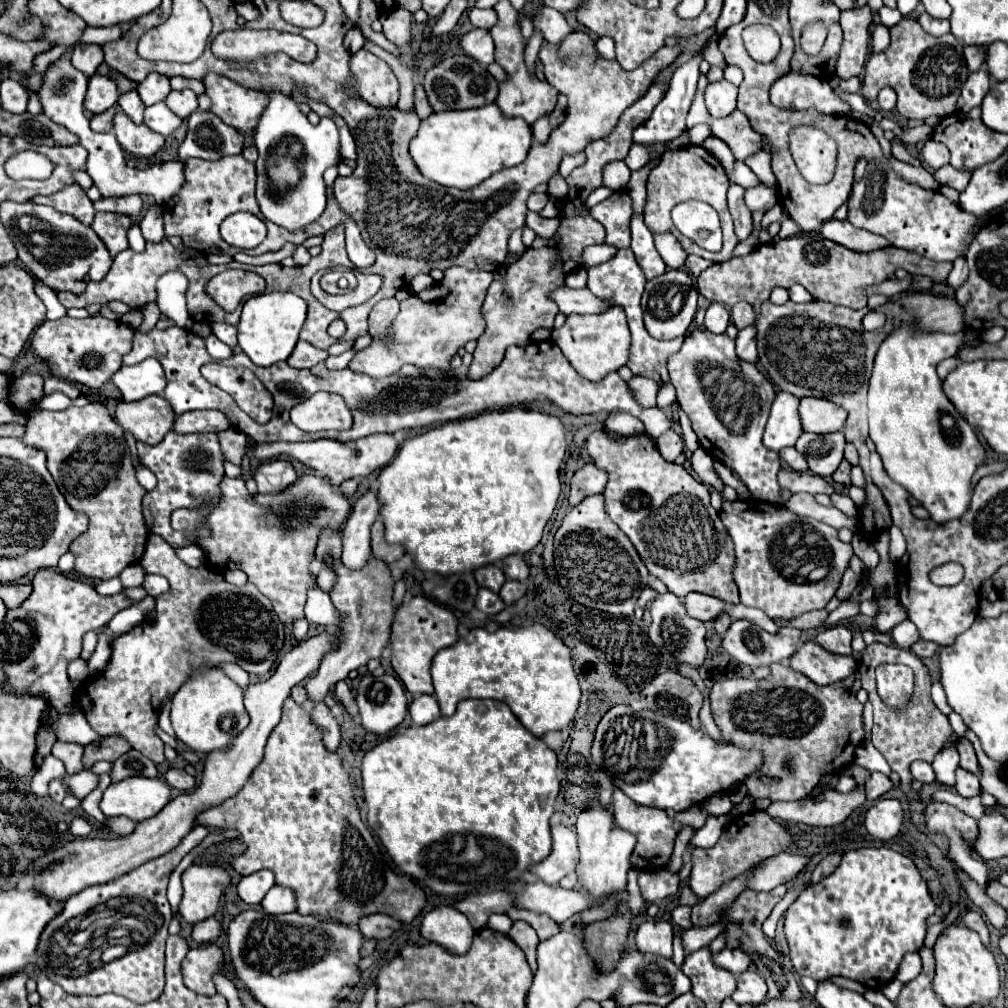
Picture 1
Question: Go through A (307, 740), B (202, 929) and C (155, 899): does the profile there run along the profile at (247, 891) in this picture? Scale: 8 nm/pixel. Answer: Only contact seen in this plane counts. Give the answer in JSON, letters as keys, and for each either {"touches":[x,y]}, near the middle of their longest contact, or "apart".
{"A":{"touches":[262,869]},"B":"apart","C":"apart"}

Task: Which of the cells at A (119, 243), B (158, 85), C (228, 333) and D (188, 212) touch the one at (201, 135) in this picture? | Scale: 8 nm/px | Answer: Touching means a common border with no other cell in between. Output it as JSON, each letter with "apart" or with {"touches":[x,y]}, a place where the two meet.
{"A":"apart","B":"apart","C":"apart","D":{"touches":[212,160]}}

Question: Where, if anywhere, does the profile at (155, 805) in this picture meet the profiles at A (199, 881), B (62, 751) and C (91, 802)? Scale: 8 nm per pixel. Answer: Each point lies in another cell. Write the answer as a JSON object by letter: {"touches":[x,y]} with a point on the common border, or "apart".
{"A":"apart","B":"apart","C":{"touches":[100,801]}}

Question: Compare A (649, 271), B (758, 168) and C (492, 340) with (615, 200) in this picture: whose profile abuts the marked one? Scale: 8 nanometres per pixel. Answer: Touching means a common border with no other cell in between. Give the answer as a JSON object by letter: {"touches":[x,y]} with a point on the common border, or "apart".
{"A":{"touches":[630,230]},"B":"apart","C":{"touches":[599,223]}}

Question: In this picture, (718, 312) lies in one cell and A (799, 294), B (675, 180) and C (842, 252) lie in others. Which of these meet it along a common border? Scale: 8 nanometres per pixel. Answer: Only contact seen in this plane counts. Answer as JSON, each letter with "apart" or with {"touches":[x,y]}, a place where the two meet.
{"A":"apart","B":"apart","C":{"touches":[720,303]}}

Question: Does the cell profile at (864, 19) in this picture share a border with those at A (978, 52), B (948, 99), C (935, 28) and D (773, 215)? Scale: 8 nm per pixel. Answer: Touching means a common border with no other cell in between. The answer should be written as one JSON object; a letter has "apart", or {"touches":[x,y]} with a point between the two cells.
{"A":"apart","B":{"touches":[864,65]},"C":"apart","D":"apart"}

